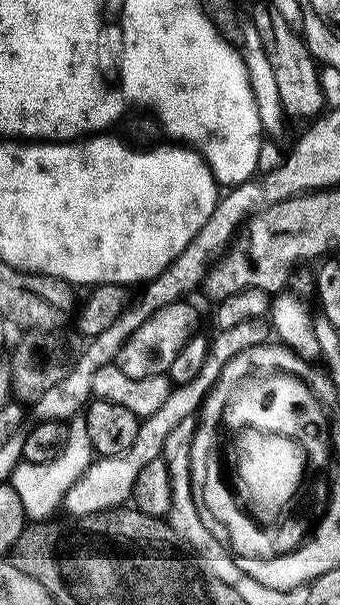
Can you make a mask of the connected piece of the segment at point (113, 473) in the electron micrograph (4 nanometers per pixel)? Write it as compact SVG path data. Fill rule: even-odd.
M190 381L184 386L175 388L170 398L163 403L160 411L156 411L150 417L143 417L140 428L132 447L127 453L112 455L111 457L98 457L90 466L83 468L78 475L78 481L72 483L70 494L64 502L64 509L70 515L85 515L88 513L105 513L111 509L125 506L131 500L134 490L134 481L140 471L153 461L159 460L164 443L171 440L174 428L185 417L192 418L199 408L200 402L211 392L212 387L202 387L198 391L195 381Z

